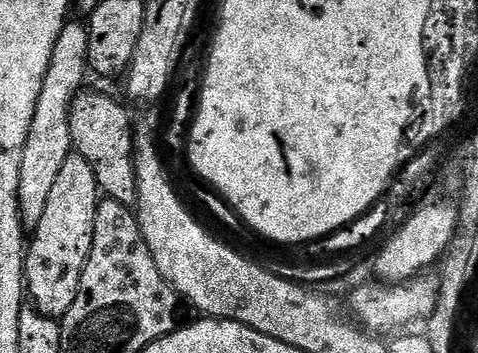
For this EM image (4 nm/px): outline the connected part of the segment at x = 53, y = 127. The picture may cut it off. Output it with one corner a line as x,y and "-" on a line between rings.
68,23
60,31
60,39
56,39
56,47
52,47
52,63
48,63
48,75
44,75
44,83
40,87
40,99
36,99
36,115
32,115
32,127
28,127
28,139
24,139
24,159
20,159
20,187
18,188
18,214
22,217
23,226
34,231
44,219
44,210
48,207
48,194
64,167
64,163
72,155
72,131
70,130
70,108
74,98
83,92
82,85
88,78
88,31
86,25

